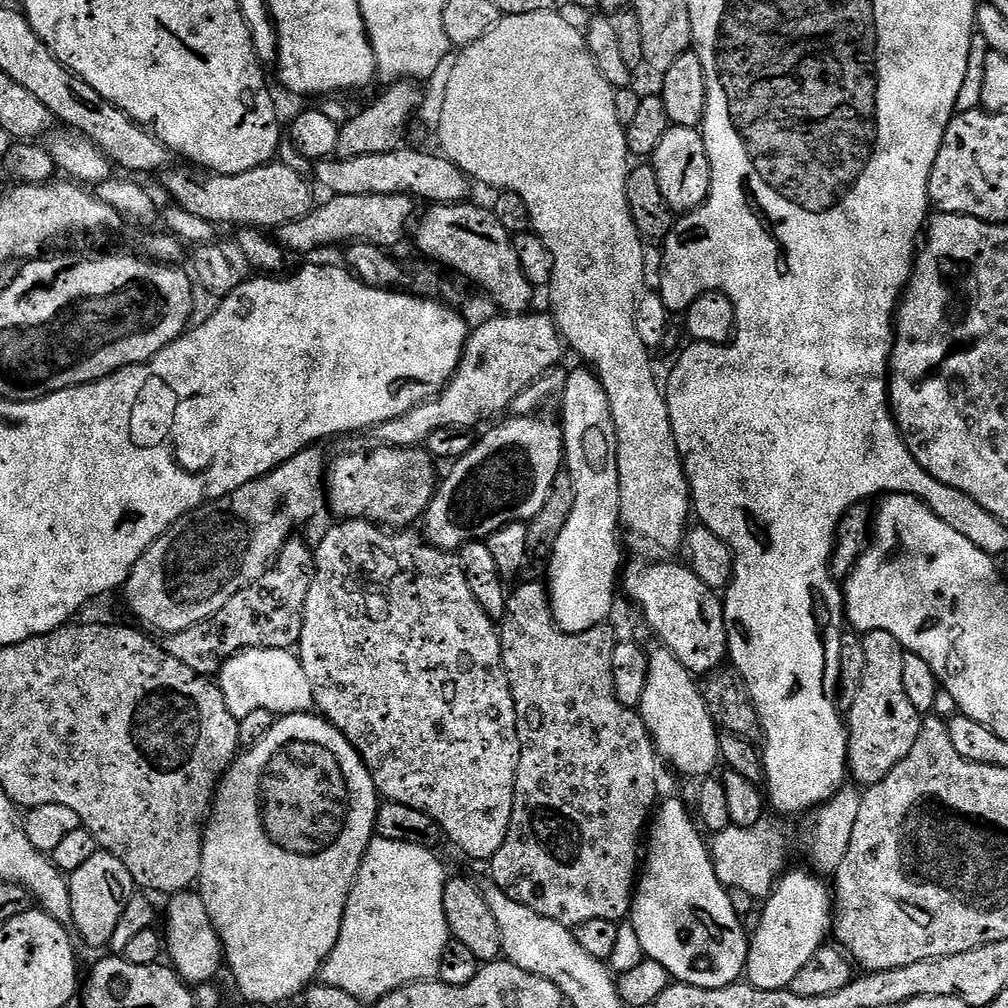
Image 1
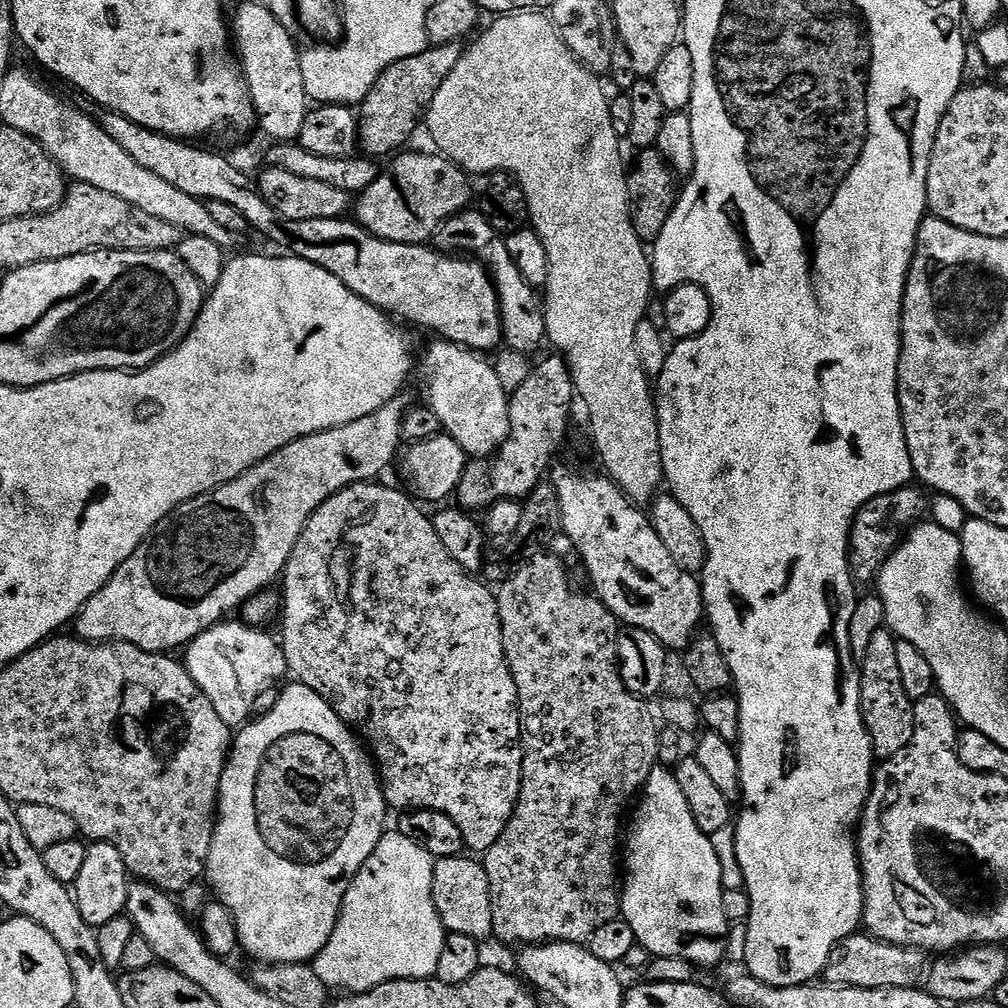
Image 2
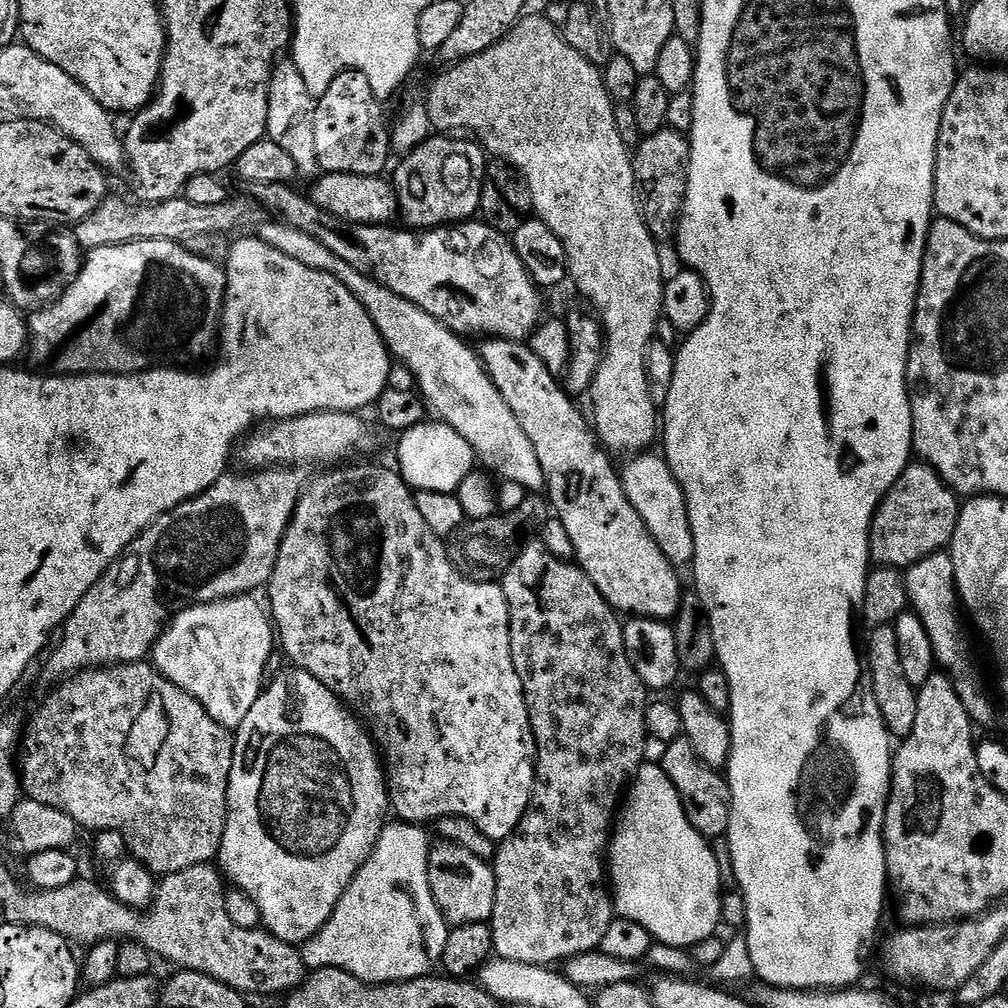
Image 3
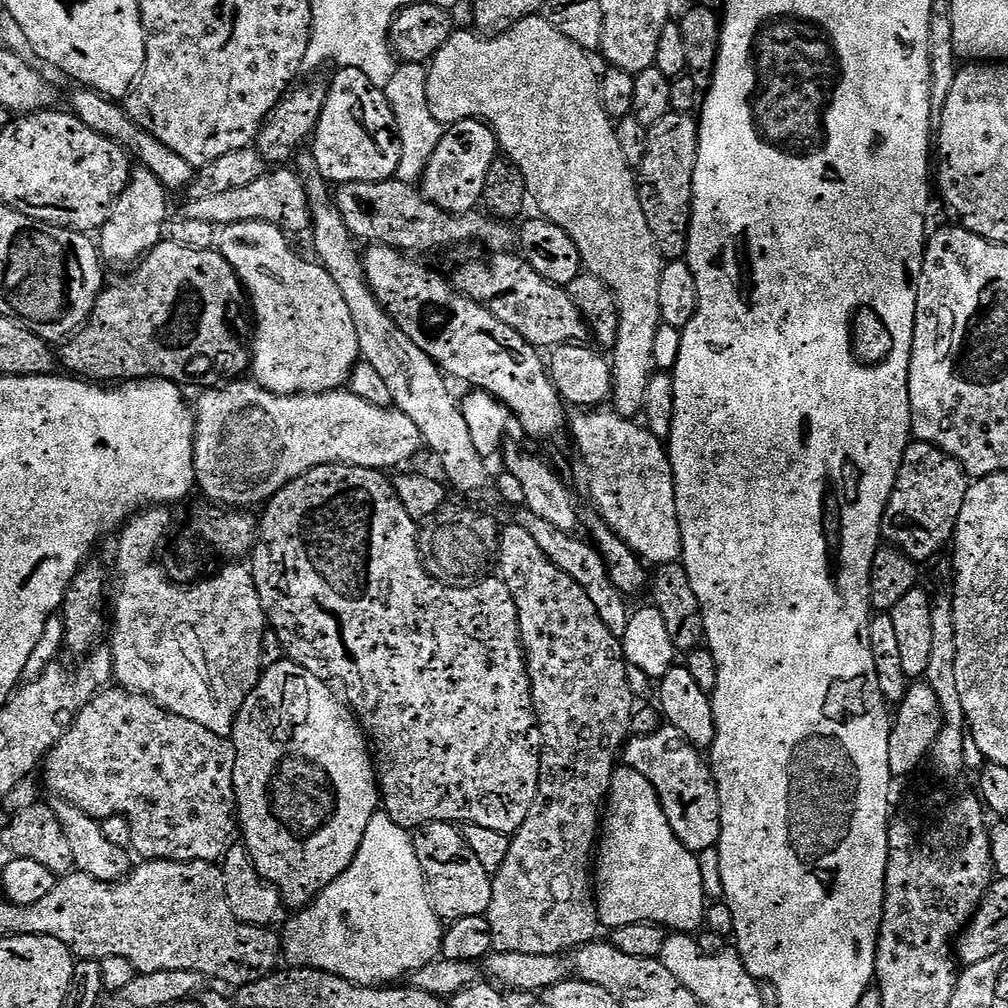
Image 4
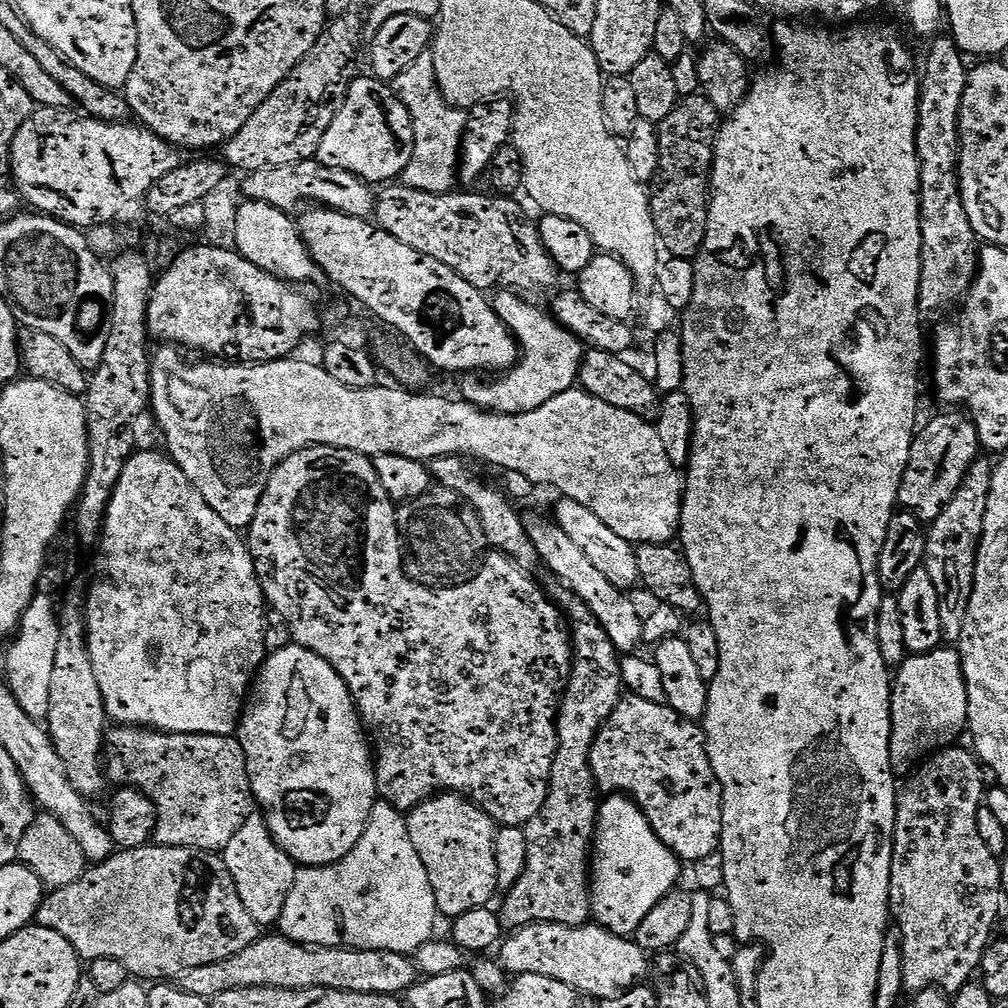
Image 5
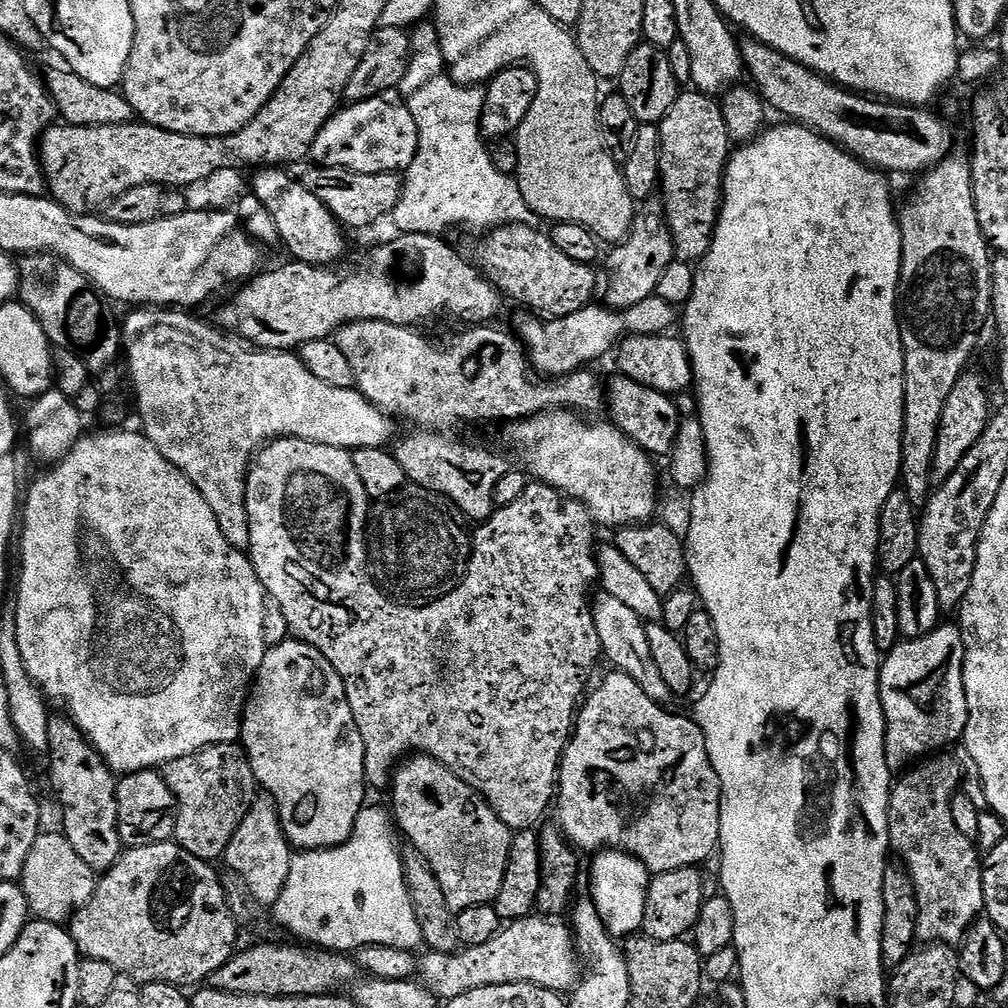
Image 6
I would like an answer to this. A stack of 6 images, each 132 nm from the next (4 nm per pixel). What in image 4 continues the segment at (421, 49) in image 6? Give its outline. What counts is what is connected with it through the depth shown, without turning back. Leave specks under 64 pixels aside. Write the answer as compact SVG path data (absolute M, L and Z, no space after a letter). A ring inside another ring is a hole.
M401 63L394 78L390 78L390 82L384 87L384 97L394 110L402 142L402 162L398 166L395 179L404 180L411 185L415 185L423 177L434 150L438 150L438 142L446 131L445 125L440 124L434 114L430 114L430 102L426 98L427 81L428 69L424 64Z

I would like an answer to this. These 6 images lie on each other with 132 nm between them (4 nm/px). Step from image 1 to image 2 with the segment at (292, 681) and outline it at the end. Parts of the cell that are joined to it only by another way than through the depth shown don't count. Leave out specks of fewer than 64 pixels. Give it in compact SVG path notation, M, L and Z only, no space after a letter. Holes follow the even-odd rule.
M221 622L213 628L206 629L201 636L197 636L187 645L186 667L190 678L194 678L194 682L204 691L206 698L210 698L214 710L218 710L218 718L222 718L222 722L226 722L229 726L240 726L252 716L254 698L258 698L258 694L273 687L277 683L275 680L289 675L288 660L284 657L283 647L278 643L277 637L275 640L274 637L267 636L267 631L254 628L247 622L228 623Z

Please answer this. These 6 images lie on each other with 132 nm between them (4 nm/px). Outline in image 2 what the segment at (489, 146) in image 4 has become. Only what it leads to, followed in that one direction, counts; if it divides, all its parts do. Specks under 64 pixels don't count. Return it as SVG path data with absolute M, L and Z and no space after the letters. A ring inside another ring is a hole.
M404 150L391 161L386 171L365 192L359 193L360 205L356 208L356 223L370 234L390 242L427 245L432 235L439 233L450 218L465 211L472 200L472 184L469 173L443 154L432 152L408 152Z

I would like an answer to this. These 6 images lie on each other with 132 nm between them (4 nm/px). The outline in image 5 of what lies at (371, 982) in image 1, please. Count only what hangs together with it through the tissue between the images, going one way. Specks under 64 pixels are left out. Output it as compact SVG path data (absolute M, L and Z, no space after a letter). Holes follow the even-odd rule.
M378 802L358 846L354 846L346 858L337 864L327 864L325 868L304 866L297 871L290 898L286 898L286 906L282 906L278 932L287 940L313 948L357 948L415 954L426 941L433 939L436 920L434 890L426 866L422 866L422 858L418 858L418 850L414 850L414 842L410 842L405 813Z

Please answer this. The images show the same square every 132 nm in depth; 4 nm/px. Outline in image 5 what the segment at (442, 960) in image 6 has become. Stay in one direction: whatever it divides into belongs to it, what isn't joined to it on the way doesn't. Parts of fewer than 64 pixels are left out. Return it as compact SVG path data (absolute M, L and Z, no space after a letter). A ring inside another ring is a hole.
M533 922L524 928L515 929L499 945L499 952L501 966L506 971L512 972L513 977L521 976L527 972L546 974L546 978L566 982L566 986L574 986L574 990L585 992L587 996L600 1002L621 996L628 989L637 987L638 982L647 981L644 979L648 976L648 960L650 960L649 953L638 947L635 939L614 934L595 922L581 924L579 928L571 928L565 924L537 924Z

